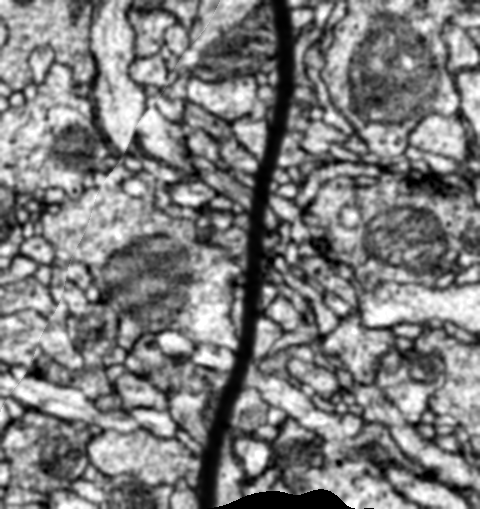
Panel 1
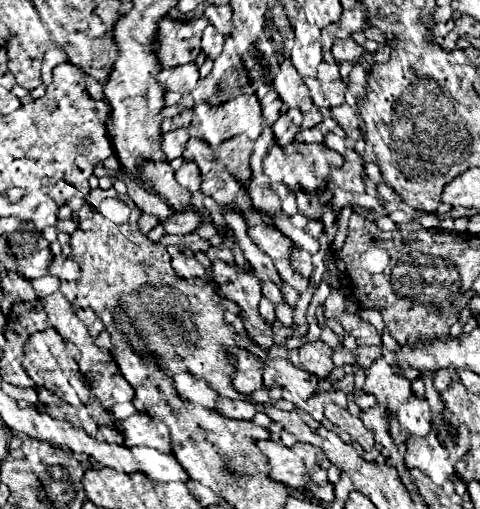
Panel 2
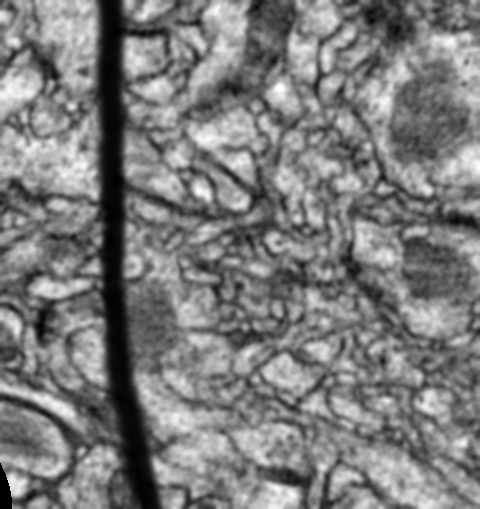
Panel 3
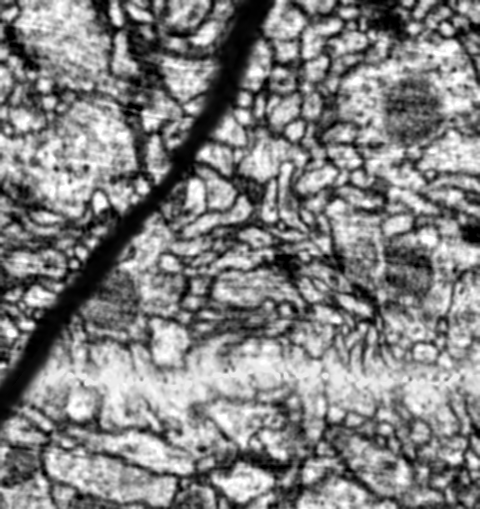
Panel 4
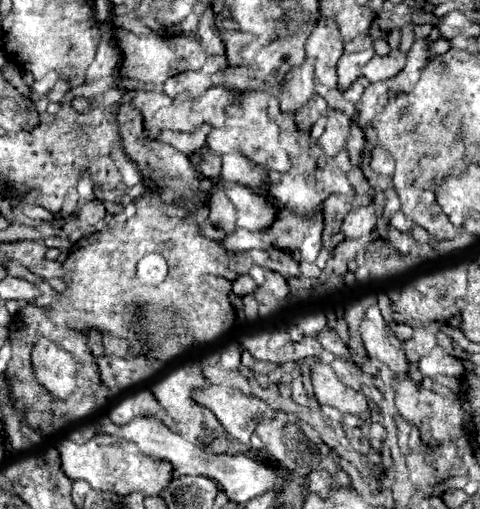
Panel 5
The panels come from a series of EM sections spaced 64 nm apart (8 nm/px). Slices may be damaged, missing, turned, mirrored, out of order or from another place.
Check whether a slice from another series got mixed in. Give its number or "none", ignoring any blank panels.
none

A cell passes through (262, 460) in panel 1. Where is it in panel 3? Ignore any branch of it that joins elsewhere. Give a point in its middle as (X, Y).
(273, 498)

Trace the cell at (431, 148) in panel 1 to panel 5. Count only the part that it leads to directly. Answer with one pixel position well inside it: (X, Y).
(478, 190)

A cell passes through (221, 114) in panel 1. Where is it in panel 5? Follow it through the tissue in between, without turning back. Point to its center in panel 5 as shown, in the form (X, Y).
(250, 129)

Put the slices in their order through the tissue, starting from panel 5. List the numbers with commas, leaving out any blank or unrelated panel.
5, 4, 3, 2, 1

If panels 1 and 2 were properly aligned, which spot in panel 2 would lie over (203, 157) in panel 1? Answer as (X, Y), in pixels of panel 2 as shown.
(182, 188)

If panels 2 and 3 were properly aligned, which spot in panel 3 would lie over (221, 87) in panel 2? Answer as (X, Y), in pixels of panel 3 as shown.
(205, 103)

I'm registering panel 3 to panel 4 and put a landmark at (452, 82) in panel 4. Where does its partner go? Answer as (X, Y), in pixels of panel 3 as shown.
(464, 75)

